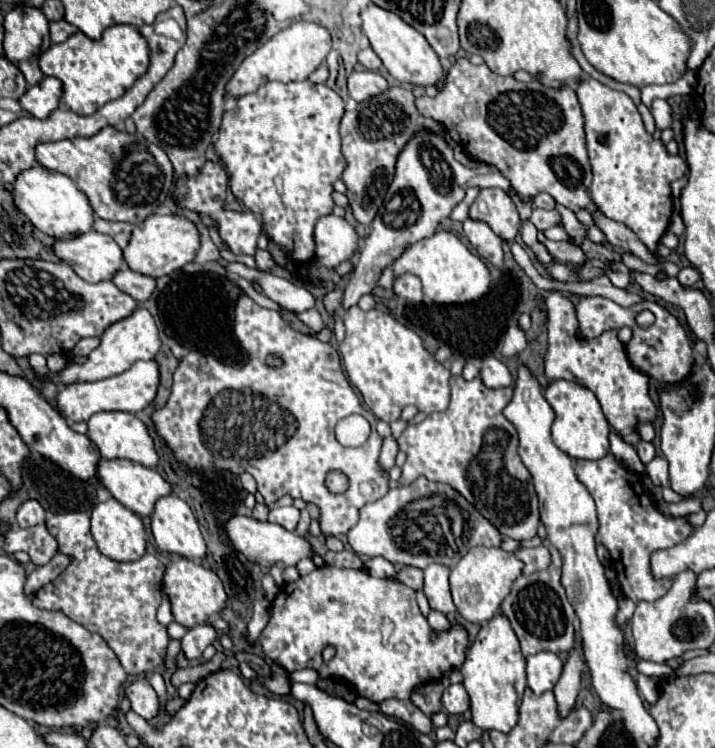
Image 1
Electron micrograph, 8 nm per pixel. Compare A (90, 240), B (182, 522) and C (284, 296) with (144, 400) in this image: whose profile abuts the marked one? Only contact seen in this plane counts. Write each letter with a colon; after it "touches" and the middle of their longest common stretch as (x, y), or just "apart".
A: apart
B: apart
C: apart

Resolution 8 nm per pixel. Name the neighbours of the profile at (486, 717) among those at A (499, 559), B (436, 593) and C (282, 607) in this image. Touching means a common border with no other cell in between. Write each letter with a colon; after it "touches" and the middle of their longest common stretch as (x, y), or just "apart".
A: touches (490, 619)
B: apart
C: touches (465, 656)

